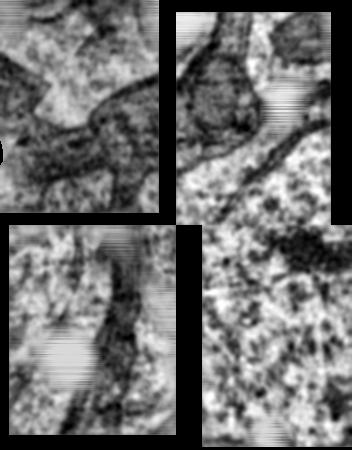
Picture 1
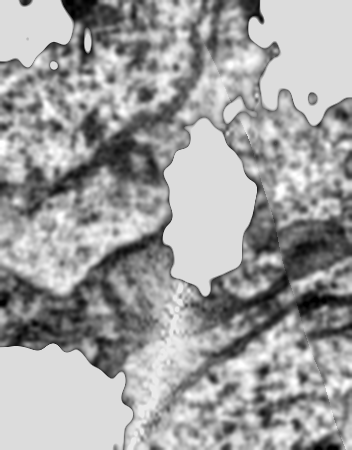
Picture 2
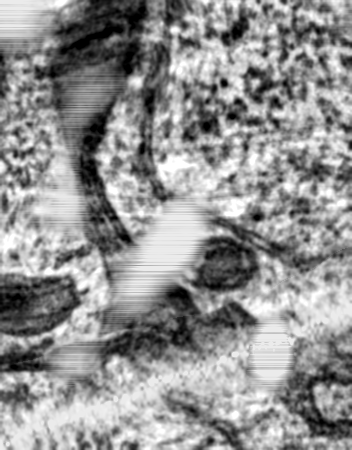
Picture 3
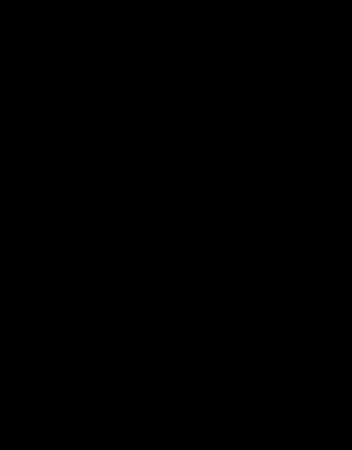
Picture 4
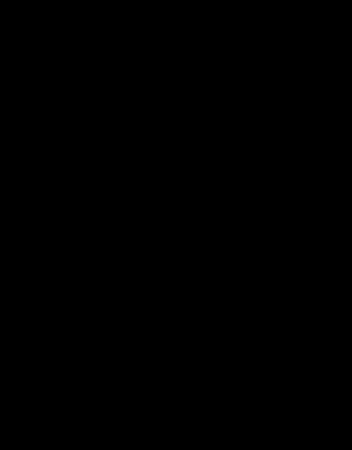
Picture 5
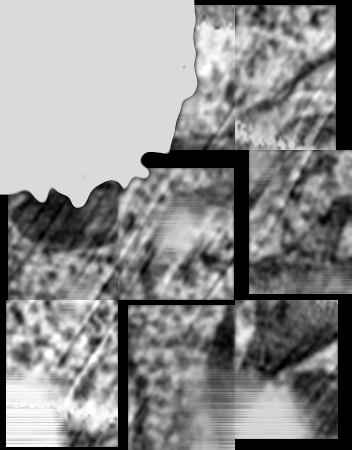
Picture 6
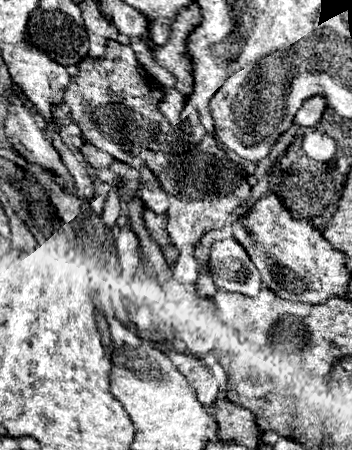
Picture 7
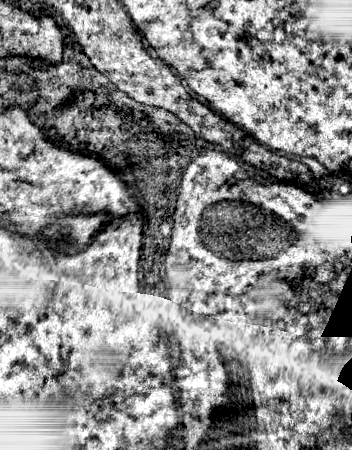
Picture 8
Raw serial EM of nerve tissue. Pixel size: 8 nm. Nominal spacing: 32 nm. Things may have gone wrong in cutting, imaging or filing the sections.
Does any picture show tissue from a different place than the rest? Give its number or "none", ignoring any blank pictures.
7

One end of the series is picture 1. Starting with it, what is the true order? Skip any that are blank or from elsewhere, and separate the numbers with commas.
1, 2, 8, 3, 6

